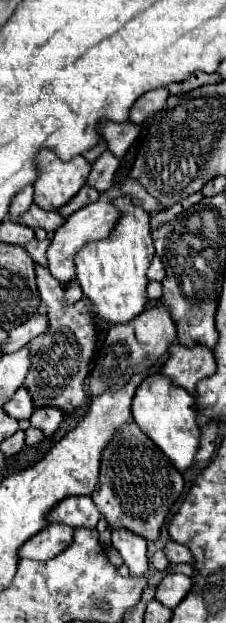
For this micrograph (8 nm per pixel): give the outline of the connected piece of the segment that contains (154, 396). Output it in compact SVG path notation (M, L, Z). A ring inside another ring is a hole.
M162 374L148 376L134 394L132 414L140 430L172 460L178 472L192 468L196 452L200 448L200 426L196 420L196 402L188 392L184 392L184 388L174 386Z

